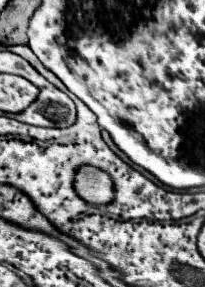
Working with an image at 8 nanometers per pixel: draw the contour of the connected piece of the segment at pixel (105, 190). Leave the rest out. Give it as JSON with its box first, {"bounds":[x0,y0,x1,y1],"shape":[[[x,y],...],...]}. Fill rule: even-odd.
{"bounds":[74,166,114,204],"shape":[[[80,166],[74,174],[74,190],[88,204],[110,204],[114,182],[108,172],[96,166]]]}

